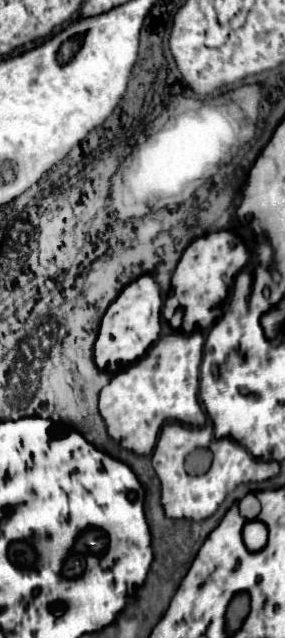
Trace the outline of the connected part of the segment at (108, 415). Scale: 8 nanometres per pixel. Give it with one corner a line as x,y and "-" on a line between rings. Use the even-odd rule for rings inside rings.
169,333
155,341
147,353
115,373
101,389
98,408
107,423
109,435
125,449
147,455
153,451
161,425
169,421
187,423
193,427
205,425
207,417
199,403
199,367
203,359
205,337
195,333

